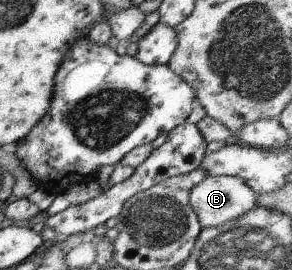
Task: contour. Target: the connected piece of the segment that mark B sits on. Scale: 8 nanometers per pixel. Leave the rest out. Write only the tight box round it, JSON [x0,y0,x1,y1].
[190,176,259,229]

